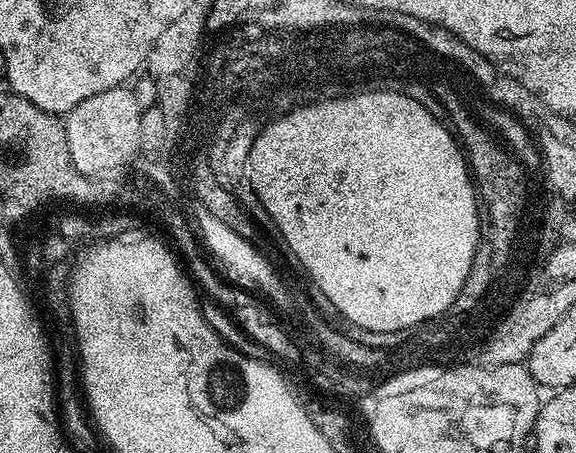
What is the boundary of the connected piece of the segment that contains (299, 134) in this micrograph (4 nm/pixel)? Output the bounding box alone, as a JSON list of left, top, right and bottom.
[245,89,482,333]

